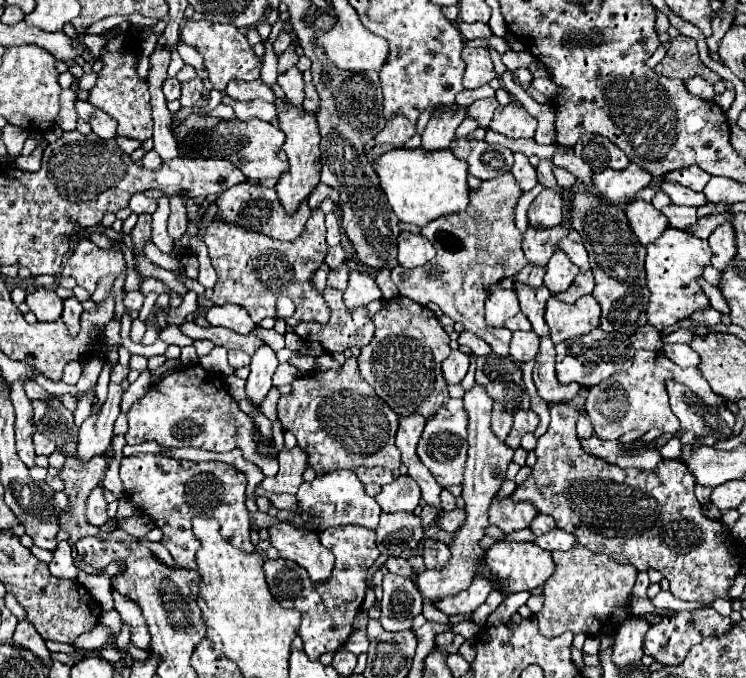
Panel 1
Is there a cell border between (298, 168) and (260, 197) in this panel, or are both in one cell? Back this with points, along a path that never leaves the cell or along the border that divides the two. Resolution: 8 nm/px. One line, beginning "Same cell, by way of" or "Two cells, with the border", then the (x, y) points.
Two cells, with the border (274, 188), (277, 191), (283, 208), (288, 213), (295, 212), (299, 208), (299, 204), (303, 200), (308, 199)

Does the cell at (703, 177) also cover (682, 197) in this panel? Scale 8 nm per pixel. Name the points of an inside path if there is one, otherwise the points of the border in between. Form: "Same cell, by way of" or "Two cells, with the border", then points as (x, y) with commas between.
Two cells, with the border (664, 179), (672, 183), (682, 184), (683, 186), (690, 188), (693, 192), (704, 193)

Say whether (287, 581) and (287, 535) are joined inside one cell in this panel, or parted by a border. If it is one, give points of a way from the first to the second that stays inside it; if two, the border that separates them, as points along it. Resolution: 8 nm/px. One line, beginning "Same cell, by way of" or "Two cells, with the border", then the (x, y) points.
Two cells, with the border (280, 557), (292, 560), (301, 568), (304, 568), (308, 572), (308, 577), (314, 583), (327, 582)

